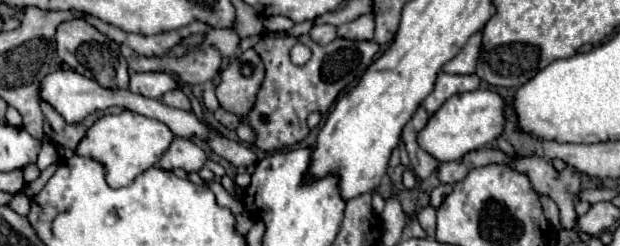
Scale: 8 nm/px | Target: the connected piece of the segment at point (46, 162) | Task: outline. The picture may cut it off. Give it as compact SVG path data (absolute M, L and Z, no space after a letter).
M44 142L42 144L42 152L38 154L38 168L40 170L44 170L44 168L48 168L50 164L54 164L58 160L58 152L56 152L56 146L52 144L52 142Z

